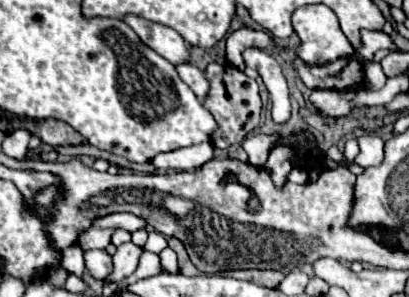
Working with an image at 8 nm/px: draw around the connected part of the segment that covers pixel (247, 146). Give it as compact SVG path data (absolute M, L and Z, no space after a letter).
M253 135L253 137L247 137L243 141L243 149L247 151L249 155L249 163L255 165L255 167L263 167L265 161L267 161L267 155L269 155L269 149L271 145L277 141L279 137L277 135Z

